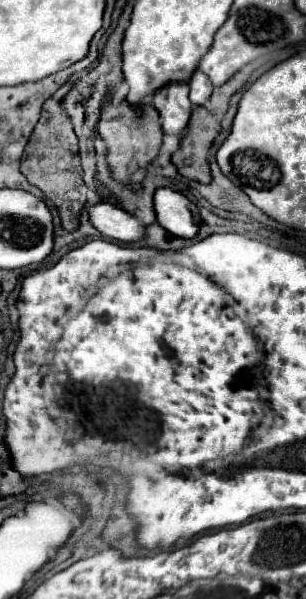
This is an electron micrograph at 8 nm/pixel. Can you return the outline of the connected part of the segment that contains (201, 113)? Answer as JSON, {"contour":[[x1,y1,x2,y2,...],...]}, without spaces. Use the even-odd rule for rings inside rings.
{"contour":[[194,107,188,133,180,143,180,149,172,155,172,163,176,165,182,177,198,181,198,183,212,183,206,155,214,139,220,135,220,131,222,127,214,119,212,111,208,111,206,107]]}

